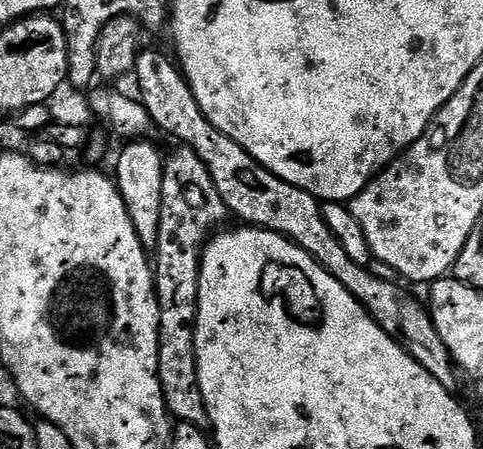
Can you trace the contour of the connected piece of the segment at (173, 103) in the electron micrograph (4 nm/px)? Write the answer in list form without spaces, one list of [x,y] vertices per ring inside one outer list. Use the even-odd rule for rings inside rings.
[[[143,49],[136,58],[132,74],[133,77],[136,76],[136,84],[139,90],[137,90],[138,98],[141,104],[146,106],[153,127],[157,131],[162,130],[164,133],[174,136],[180,140],[178,142],[181,145],[193,149],[198,154],[210,174],[210,178],[214,180],[214,186],[218,190],[222,202],[228,207],[229,213],[240,219],[237,221],[254,228],[265,228],[274,234],[282,234],[287,240],[294,242],[302,250],[306,250],[306,254],[310,254],[310,258],[314,258],[314,262],[318,262],[318,266],[322,266],[322,270],[326,270],[326,274],[338,278],[338,282],[342,282],[342,286],[346,286],[346,290],[351,296],[367,309],[372,320],[392,340],[402,345],[405,351],[409,352],[436,382],[441,383],[443,389],[450,393],[457,391],[456,367],[452,362],[452,356],[446,350],[445,343],[442,342],[441,335],[438,334],[437,328],[433,326],[431,313],[425,308],[425,305],[423,308],[406,289],[402,288],[401,283],[380,280],[380,278],[371,274],[368,268],[358,266],[358,262],[350,262],[346,250],[342,250],[342,242],[338,242],[338,238],[334,238],[334,234],[330,234],[330,228],[326,226],[321,201],[310,195],[306,190],[278,178],[278,174],[274,174],[269,168],[259,164],[247,150],[238,146],[238,142],[234,142],[234,138],[226,138],[226,134],[222,134],[222,130],[218,130],[209,122],[202,114],[183,73],[170,56],[168,58],[156,50]]]

